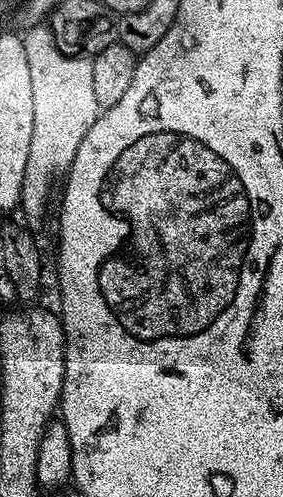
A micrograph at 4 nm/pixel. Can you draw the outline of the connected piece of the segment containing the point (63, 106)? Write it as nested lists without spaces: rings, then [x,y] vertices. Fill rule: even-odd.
[[[35,27],[30,32],[25,51],[29,52],[27,61],[31,73],[35,119],[31,130],[31,154],[27,154],[27,174],[23,174],[19,195],[21,195],[21,212],[29,219],[28,227],[37,230],[45,220],[45,207],[49,204],[49,187],[52,186],[53,179],[57,175],[60,177],[68,169],[75,158],[75,150],[79,150],[80,142],[83,142],[87,131],[100,116],[101,109],[95,100],[95,89],[92,85],[92,59],[85,56],[68,56],[61,48],[50,43],[48,32],[43,32],[41,27]]]

